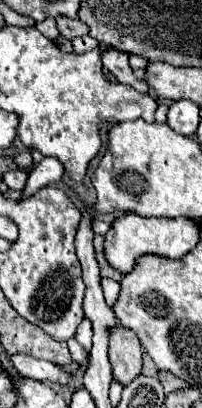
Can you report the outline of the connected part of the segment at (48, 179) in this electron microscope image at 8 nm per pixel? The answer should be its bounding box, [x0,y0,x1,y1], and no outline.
[22,158,64,200]

